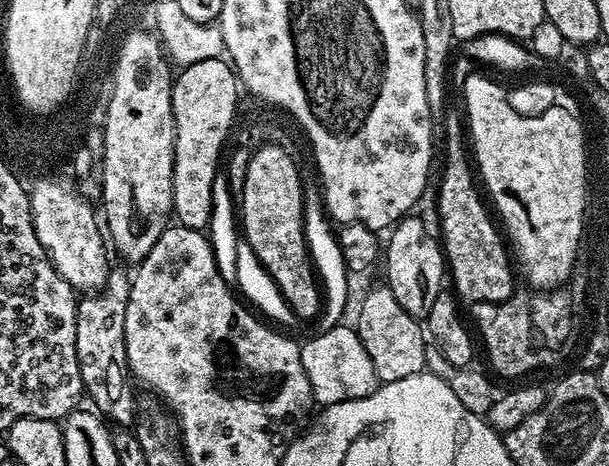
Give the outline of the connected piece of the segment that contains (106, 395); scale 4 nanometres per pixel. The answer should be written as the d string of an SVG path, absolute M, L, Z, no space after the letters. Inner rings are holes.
M109 270L106 285L98 293L85 294L76 305L76 348L82 385L87 398L92 398L91 406L101 416L109 420L112 418L116 425L131 424L138 410L138 398L132 392L133 380L128 370L124 336L124 318L131 284L129 272Z

